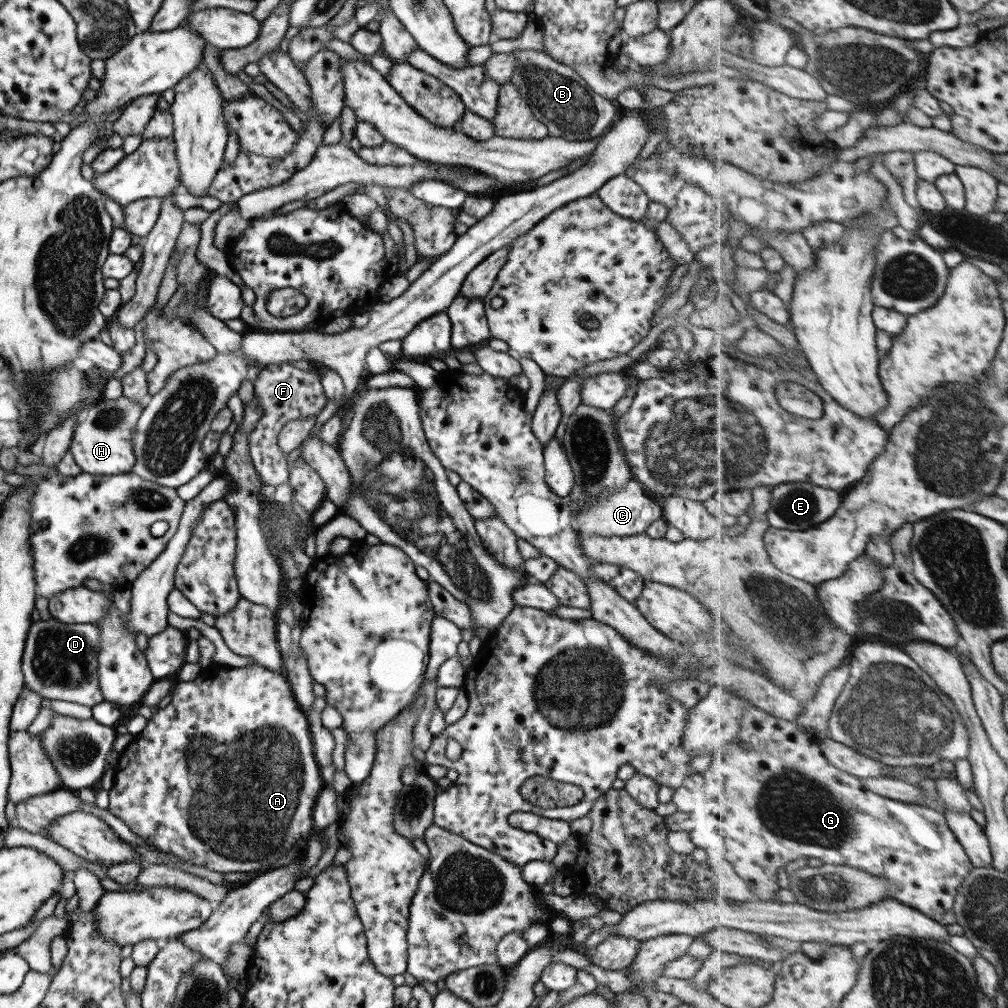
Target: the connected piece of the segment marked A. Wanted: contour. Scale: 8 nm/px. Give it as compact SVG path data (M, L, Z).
M213 662L201 669L192 681L178 682L173 690L172 700L164 709L158 709L148 720L146 727L133 741L120 752L116 765L115 781L109 791L108 811L124 821L129 830L138 835L146 844L179 856L192 865L203 866L208 870L226 872L253 872L266 870L269 864L282 858L296 843L305 843L313 830L313 810L320 791L327 785L322 779L321 767L313 751L313 736L309 720L301 706L294 699L290 684L284 672L268 670L258 664L242 668L223 666Z

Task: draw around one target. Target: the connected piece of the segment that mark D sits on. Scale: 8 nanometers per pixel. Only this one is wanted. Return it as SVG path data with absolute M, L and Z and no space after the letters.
M38 620L31 624L21 663L28 689L51 700L74 702L91 708L104 701L97 673L100 630L92 623L64 624L58 620Z

